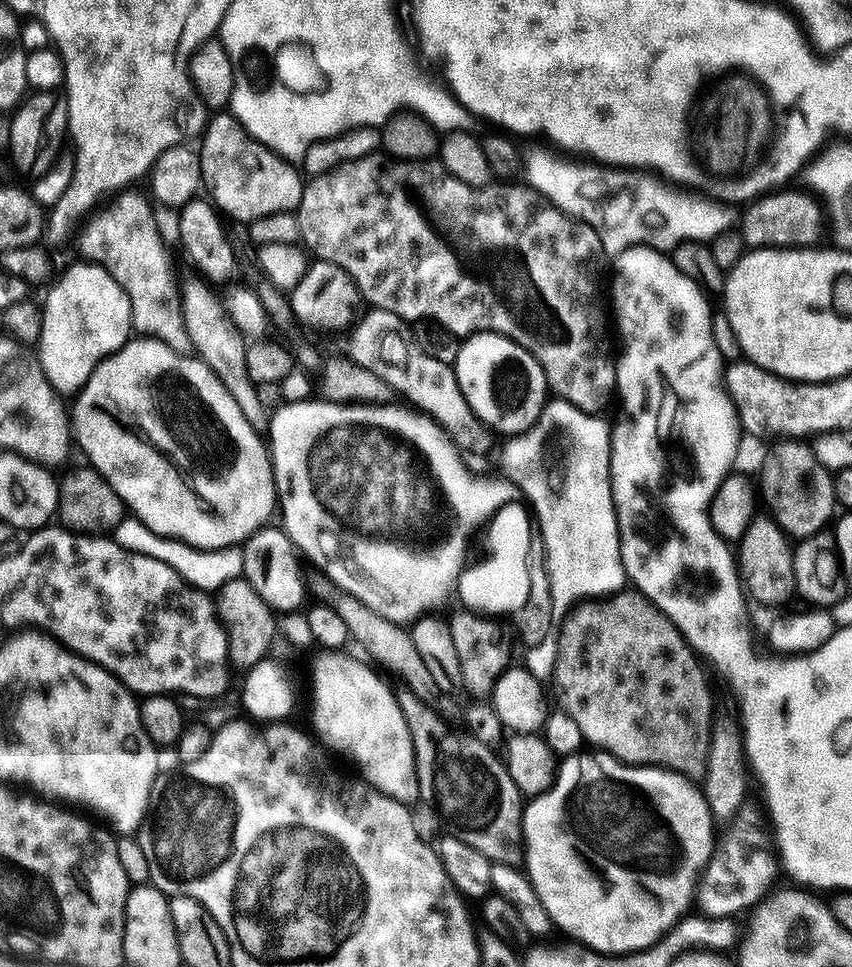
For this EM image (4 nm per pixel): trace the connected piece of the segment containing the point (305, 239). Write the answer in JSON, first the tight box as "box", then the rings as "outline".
{"box":[295,154,616,414],"outline":[[[373,154],[358,158],[354,162],[346,162],[333,172],[311,177],[304,185],[300,206],[295,211],[296,221],[300,227],[303,247],[315,259],[328,260],[346,270],[346,274],[350,274],[350,278],[356,283],[361,297],[365,301],[369,300],[372,308],[386,310],[402,317],[405,322],[436,320],[446,326],[446,330],[461,338],[474,336],[478,332],[496,332],[500,336],[510,338],[540,363],[544,377],[548,379],[549,389],[559,399],[568,401],[584,412],[599,414],[616,392],[616,360],[614,352],[612,356],[612,336],[608,333],[610,308],[606,303],[605,289],[604,292],[600,289],[606,245],[590,225],[575,220],[560,208],[548,203],[548,199],[540,195],[535,188],[523,183],[512,183],[516,182],[493,182],[486,188],[472,188],[466,182],[451,176],[439,159],[397,160],[387,154]]]}

